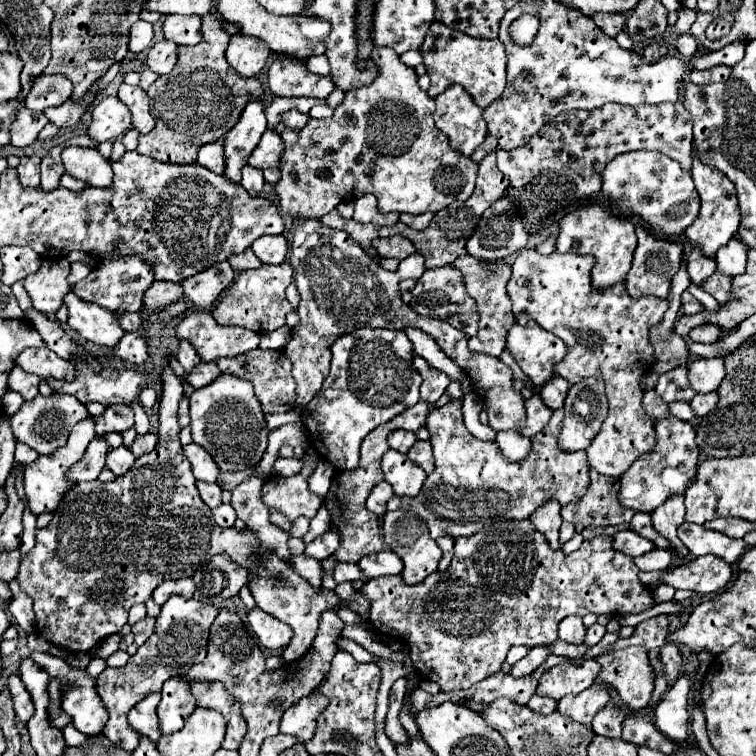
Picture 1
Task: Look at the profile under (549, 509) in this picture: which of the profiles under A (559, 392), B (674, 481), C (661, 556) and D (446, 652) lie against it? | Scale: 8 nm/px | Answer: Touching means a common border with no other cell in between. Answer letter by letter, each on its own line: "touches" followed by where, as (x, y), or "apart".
A: apart
B: apart
C: apart
D: touches (542, 534)

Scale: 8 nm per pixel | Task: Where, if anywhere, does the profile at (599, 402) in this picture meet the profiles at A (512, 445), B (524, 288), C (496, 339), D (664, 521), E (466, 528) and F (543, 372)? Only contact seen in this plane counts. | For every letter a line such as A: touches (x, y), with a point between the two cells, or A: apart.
A: apart
B: touches (606, 399)
C: apart
D: apart
E: touches (559, 433)
F: apart

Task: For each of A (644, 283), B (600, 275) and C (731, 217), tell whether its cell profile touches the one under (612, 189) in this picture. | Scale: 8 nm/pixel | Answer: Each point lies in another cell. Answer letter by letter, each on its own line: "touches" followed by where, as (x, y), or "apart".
A: touches (652, 231)
B: touches (631, 218)
C: touches (700, 203)

